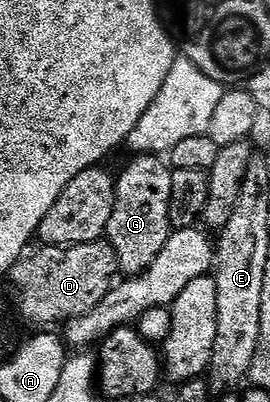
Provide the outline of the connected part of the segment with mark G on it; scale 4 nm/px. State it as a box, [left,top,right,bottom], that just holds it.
[104,154,172,276]

